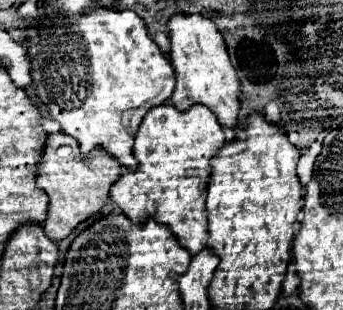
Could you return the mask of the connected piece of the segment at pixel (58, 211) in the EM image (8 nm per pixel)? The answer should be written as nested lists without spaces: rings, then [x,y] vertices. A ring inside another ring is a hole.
[[[61,134],[49,136],[49,146],[43,152],[43,162],[37,166],[39,170],[37,186],[49,196],[49,214],[43,224],[43,230],[53,242],[59,242],[67,238],[81,222],[101,212],[101,208],[109,200],[109,190],[113,182],[117,182],[117,178],[121,176],[121,164],[113,156],[105,154],[105,150],[101,148],[95,148],[83,158],[77,158],[77,156],[57,158],[55,142],[53,142],[55,136],[61,136]]]

